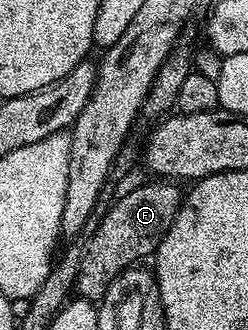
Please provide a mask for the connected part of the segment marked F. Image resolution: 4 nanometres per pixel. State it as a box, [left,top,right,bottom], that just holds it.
[76,181,184,301]

